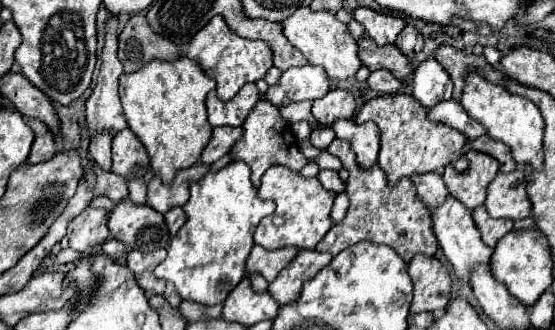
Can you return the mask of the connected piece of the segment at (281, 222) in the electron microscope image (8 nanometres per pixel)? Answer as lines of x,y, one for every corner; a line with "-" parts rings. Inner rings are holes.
272,165
270,171
262,175
262,185
258,189
260,199
272,199
276,203
276,213
272,219
262,219
256,227
254,241
266,249
280,249
294,245
298,249
314,249
318,241
330,231
330,211
336,193
326,191
316,177
302,177
298,171
290,171
282,165
-
282,215
282,216
280,216
-
286,219
286,221
285,221

